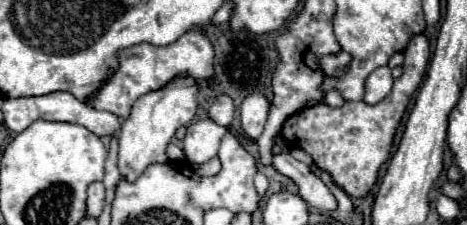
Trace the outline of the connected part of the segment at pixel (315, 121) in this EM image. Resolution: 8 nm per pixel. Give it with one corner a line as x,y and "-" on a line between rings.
416,34
404,50
404,72
394,80
392,92
378,104
344,102
340,108
332,108
326,102
308,106
300,112
294,112
282,126
280,134
290,148
302,148
314,160
320,170
326,170
332,176
332,182
338,184
354,198
366,196
378,180
380,166
388,160
392,140
400,120
408,108
412,94
418,90
426,66
430,60
430,46
424,34

